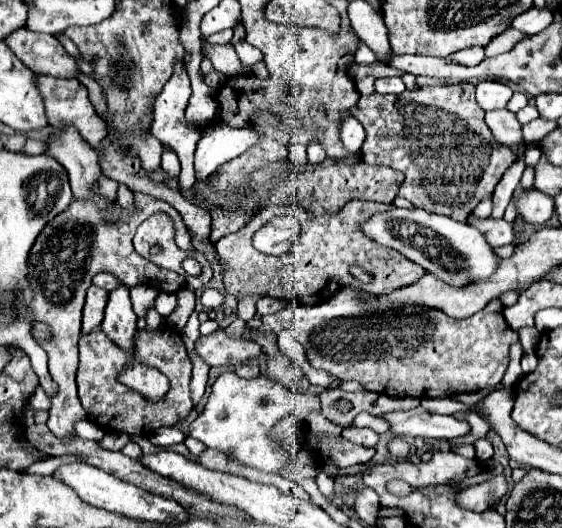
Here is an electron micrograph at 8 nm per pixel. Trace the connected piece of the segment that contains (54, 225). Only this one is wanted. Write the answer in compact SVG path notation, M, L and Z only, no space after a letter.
M147 194L135 196L135 212L123 212L117 204L113 206L117 224L105 226L101 222L99 212L95 212L95 204L87 204L87 200L73 200L67 210L57 214L37 236L29 258L27 258L27 282L33 292L33 300L27 308L21 308L21 316L31 324L31 328L39 322L47 324L51 330L51 336L47 340L37 340L43 350L49 356L49 374L51 380L57 384L57 392L49 396L49 420L47 426L55 436L69 436L73 434L73 422L85 418L83 406L77 398L77 384L75 384L75 372L77 372L77 340L81 336L81 310L85 302L85 292L91 286L91 278L97 272L111 272L115 274L123 284L135 286L135 284L147 284L153 286L159 292L179 292L185 288L187 280L175 272L169 272L165 268L159 268L157 264L145 260L139 256L133 248L133 234L137 226L147 220L155 212L167 213L175 226L175 241L177 246L185 251L193 248L192 240L181 215L163 200L157 200Z

